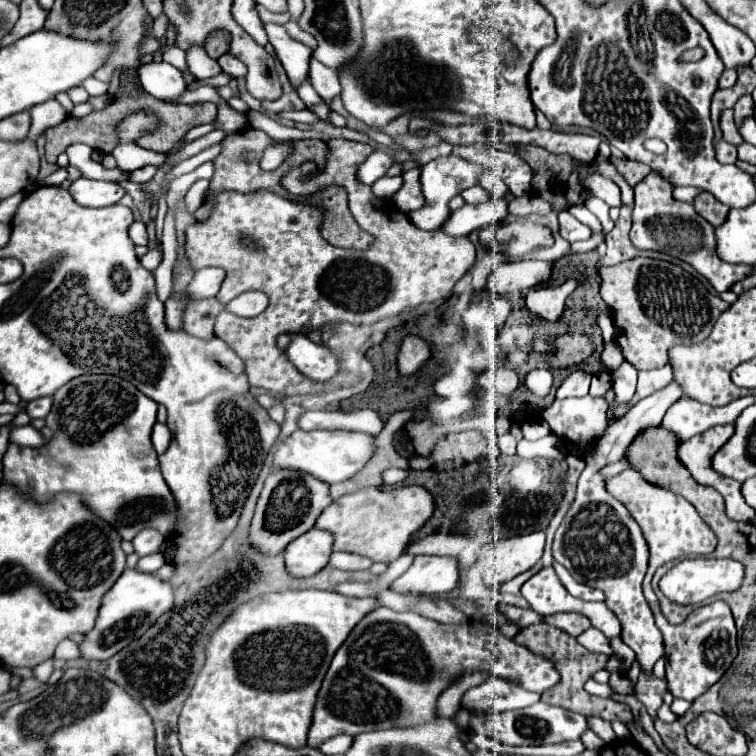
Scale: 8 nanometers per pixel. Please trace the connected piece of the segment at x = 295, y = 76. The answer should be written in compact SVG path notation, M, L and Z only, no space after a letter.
M266 23L264 27L266 27L268 39L276 51L276 57L280 59L280 63L290 79L290 85L294 89L298 89L308 77L308 61L310 61L312 49L306 47L304 43L292 39L282 25Z

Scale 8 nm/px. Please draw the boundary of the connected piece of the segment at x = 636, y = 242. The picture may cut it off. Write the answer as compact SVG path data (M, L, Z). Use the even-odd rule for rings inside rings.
M654 171L634 187L634 213L632 213L632 231L630 231L630 239L632 245L640 251L656 251L656 253L664 253L668 257L686 261L688 265L692 265L702 277L706 277L710 281L710 285L718 291L726 291L730 289L732 283L744 279L744 267L746 265L730 265L724 263L716 257L714 253L714 227L704 221L692 207L692 203L678 203L672 199L672 185L668 181L664 181L660 175L656 175Z

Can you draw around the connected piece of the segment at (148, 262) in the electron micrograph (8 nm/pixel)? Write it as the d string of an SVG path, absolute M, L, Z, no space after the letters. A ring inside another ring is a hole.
M156 245L154 249L150 249L150 251L140 259L140 263L142 263L148 271L154 271L154 269L162 263L162 249L160 249L160 245Z

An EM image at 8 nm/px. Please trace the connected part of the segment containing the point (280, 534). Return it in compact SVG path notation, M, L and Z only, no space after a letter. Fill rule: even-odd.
M272 471L264 483L264 489L258 497L254 519L250 525L250 543L262 555L278 555L286 549L290 541L306 533L310 527L314 527L316 517L332 503L328 495L328 485L298 473L298 471Z

